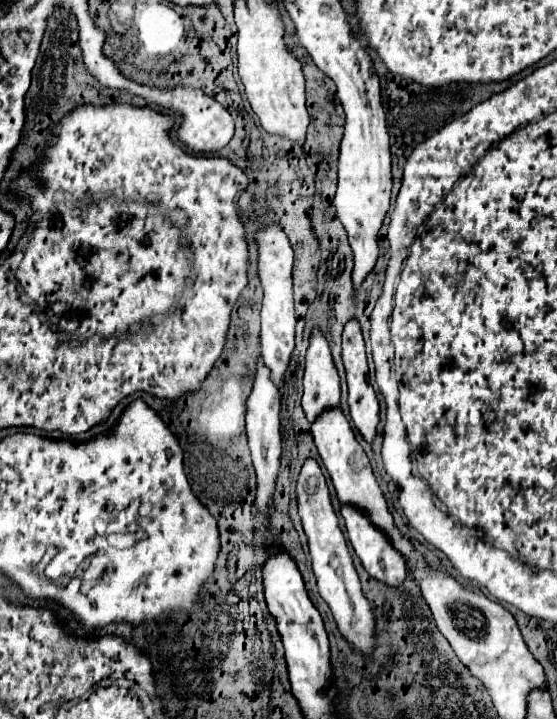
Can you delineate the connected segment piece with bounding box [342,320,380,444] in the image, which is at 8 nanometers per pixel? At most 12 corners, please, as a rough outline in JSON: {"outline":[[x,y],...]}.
{"outline":[[360,324],[342,332],[348,406],[356,430],[372,444],[380,404],[368,382]]}

